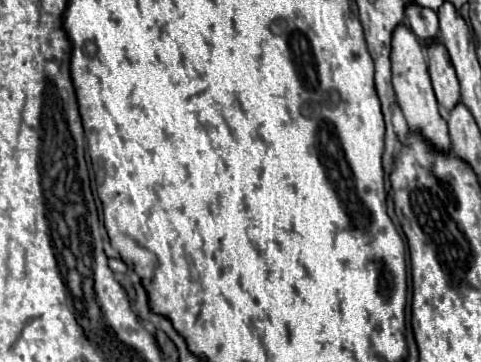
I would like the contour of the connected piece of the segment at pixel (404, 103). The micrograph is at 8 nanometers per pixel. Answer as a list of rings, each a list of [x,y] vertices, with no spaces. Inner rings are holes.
[[[398,24],[392,32],[390,62],[392,62],[392,86],[396,92],[396,100],[404,112],[404,118],[406,118],[410,130],[420,132],[426,140],[434,142],[434,146],[438,146],[438,150],[448,152],[450,150],[450,134],[448,134],[446,120],[442,118],[438,102],[434,98],[434,90],[430,84],[430,76],[428,76],[426,56],[422,52],[422,44],[420,44],[418,36],[406,24]]]

